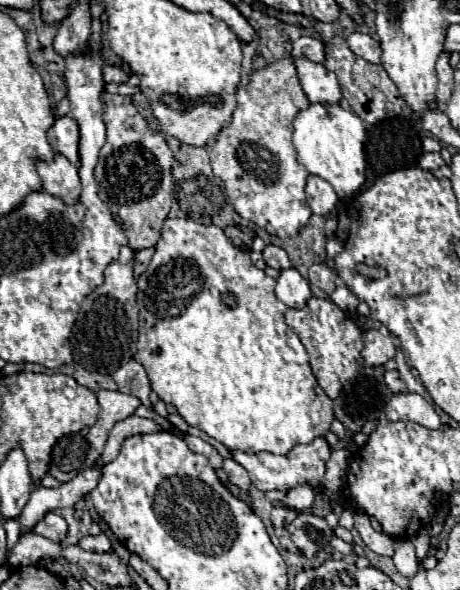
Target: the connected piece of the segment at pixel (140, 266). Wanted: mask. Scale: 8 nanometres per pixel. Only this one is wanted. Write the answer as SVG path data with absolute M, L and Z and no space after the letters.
M144 248L144 250L136 252L136 256L134 256L134 276L140 276L148 268L152 254L154 254L154 248Z

